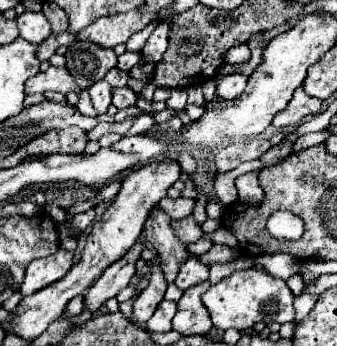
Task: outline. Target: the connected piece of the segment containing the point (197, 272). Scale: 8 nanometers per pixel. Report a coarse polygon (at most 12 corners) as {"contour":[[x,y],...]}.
{"contour":[[190,253],[178,271],[176,285],[184,291],[208,279],[208,267]]}

